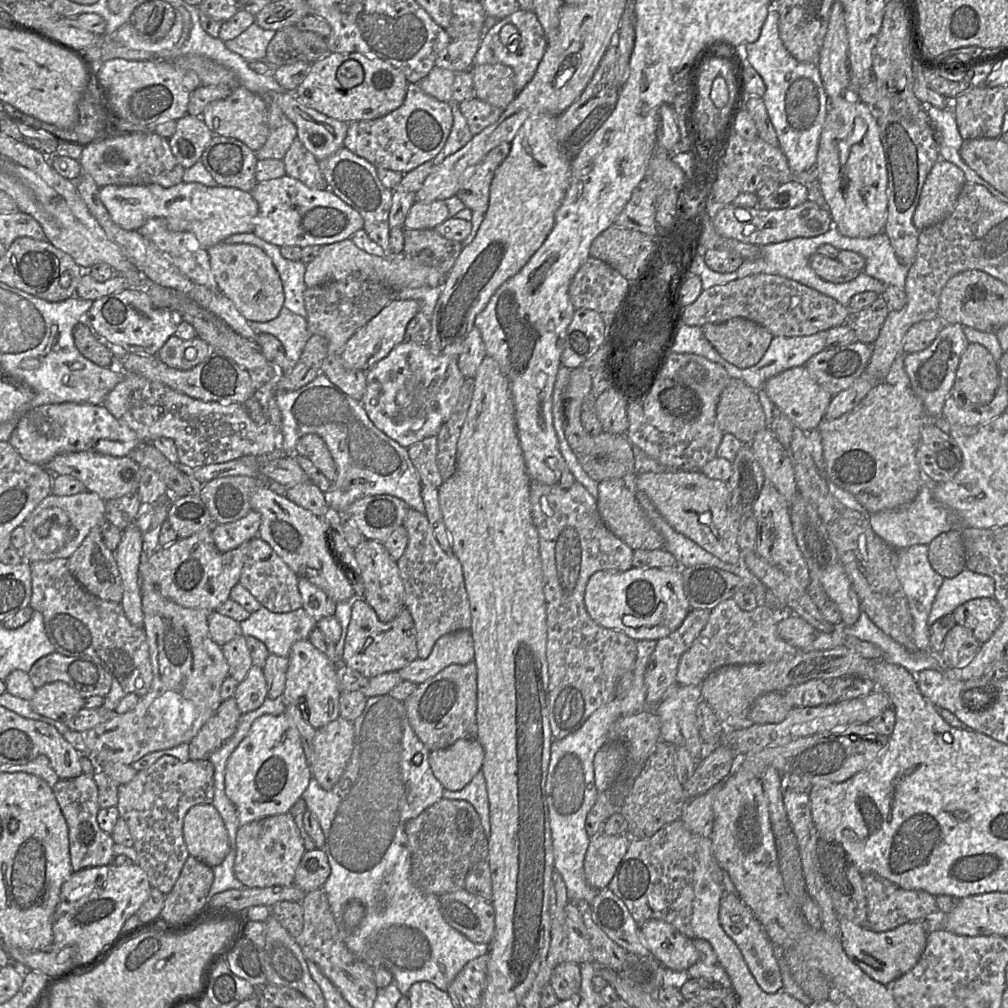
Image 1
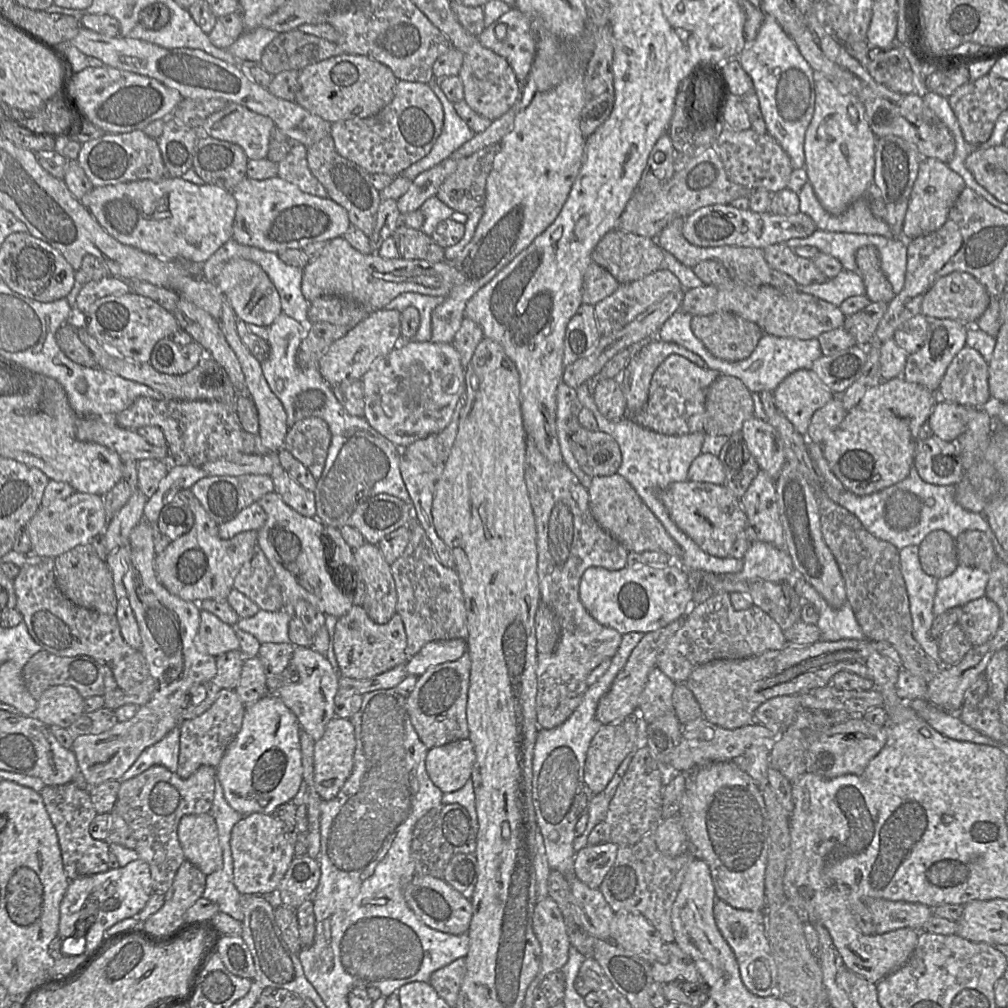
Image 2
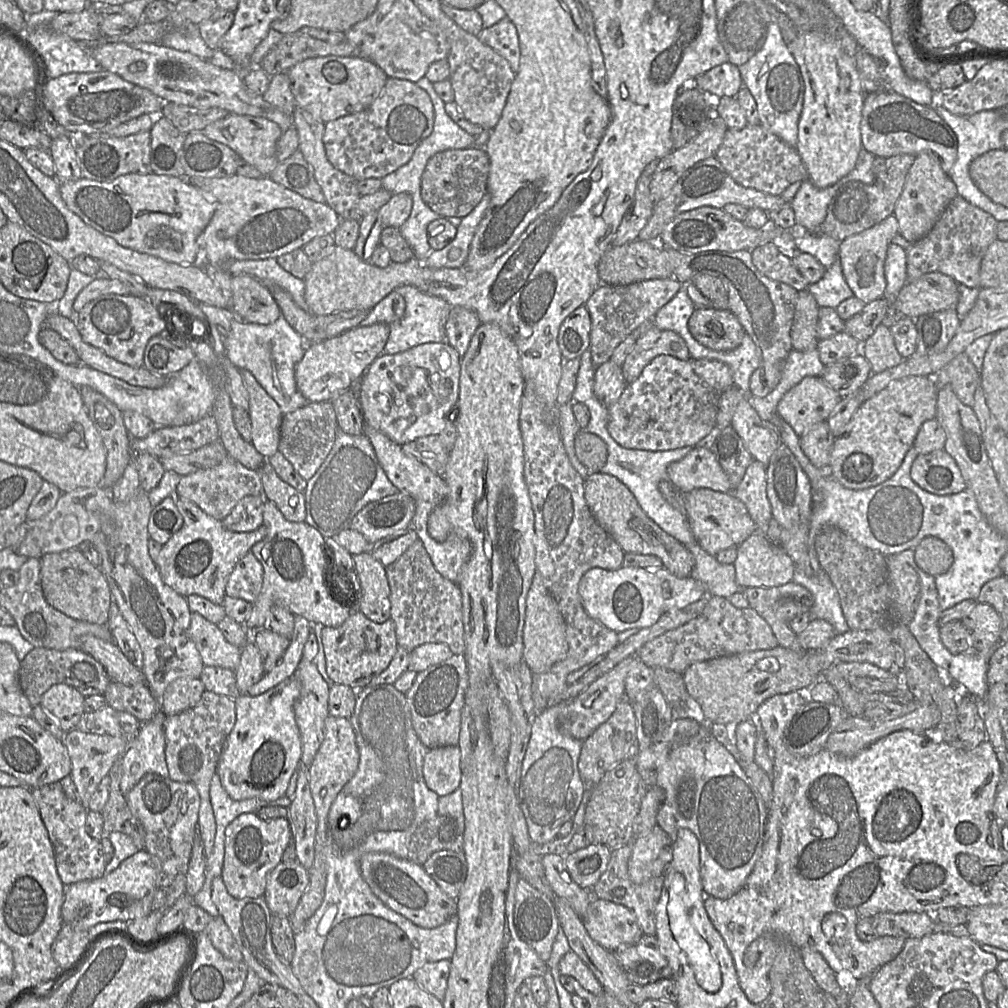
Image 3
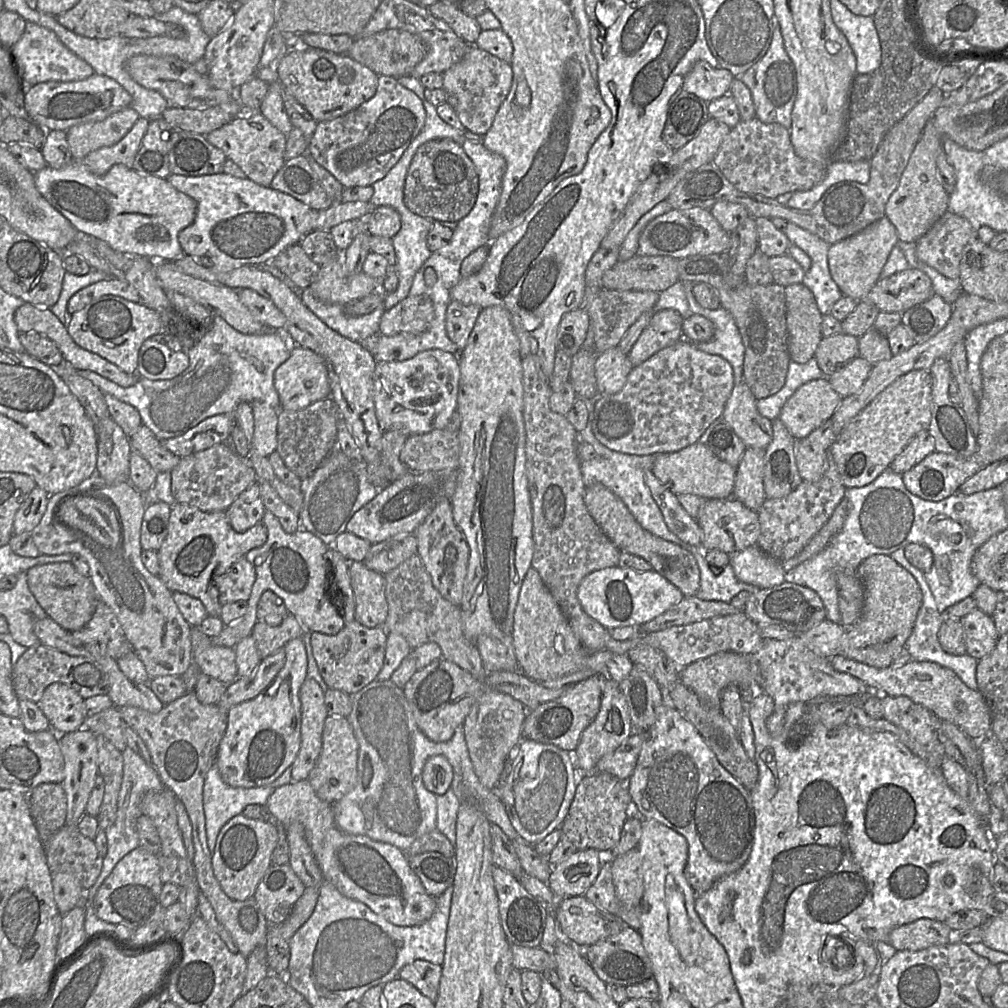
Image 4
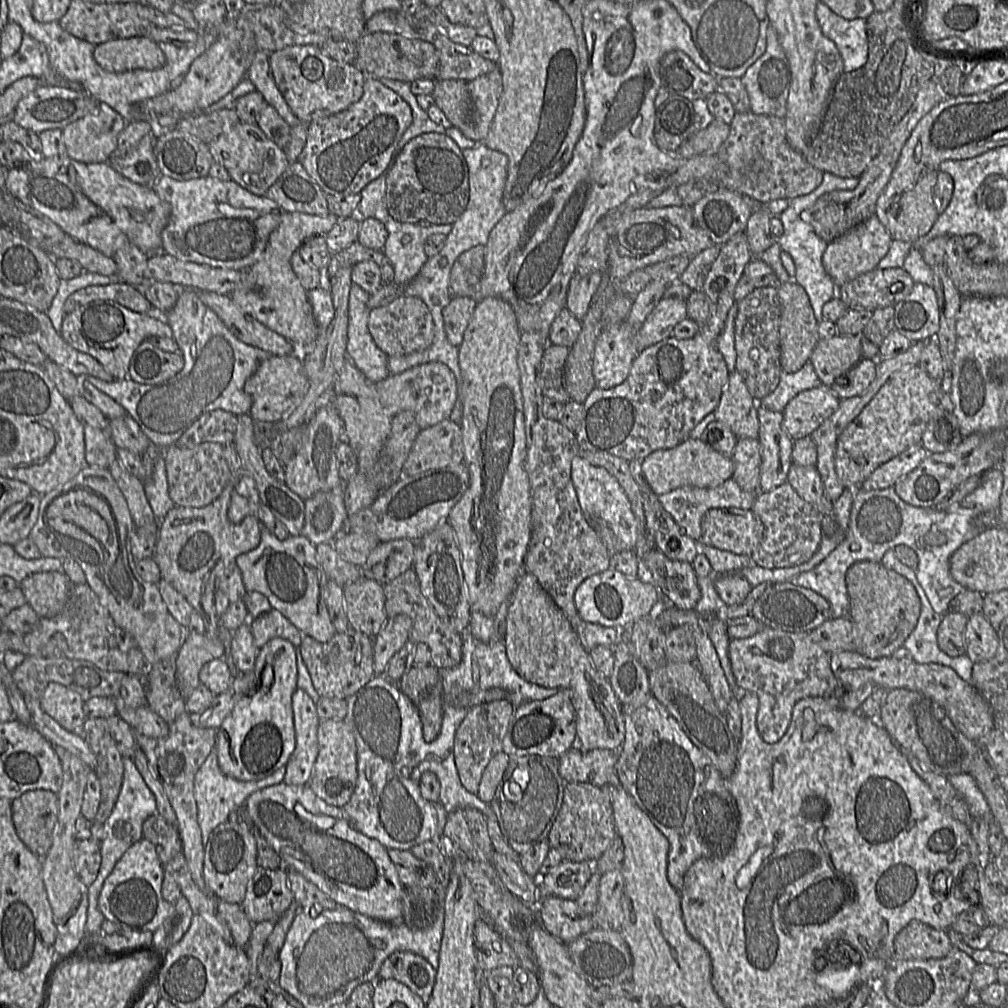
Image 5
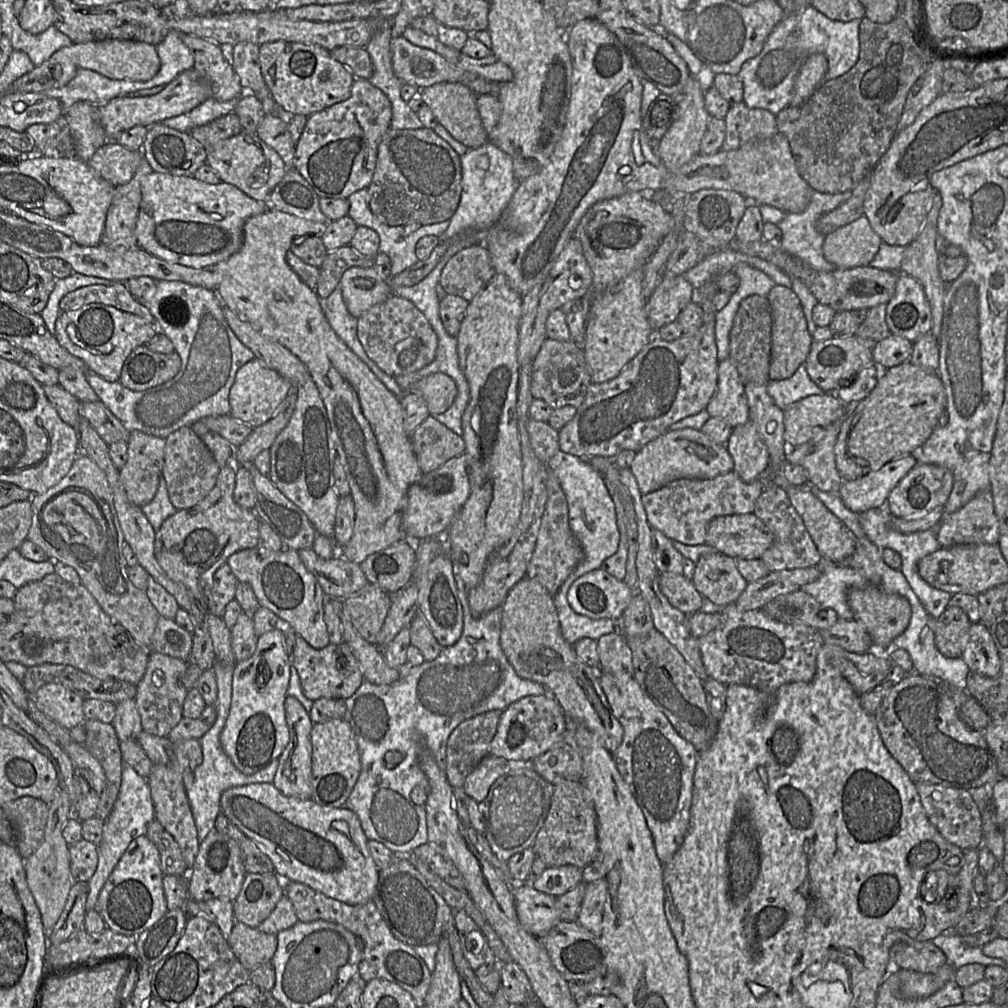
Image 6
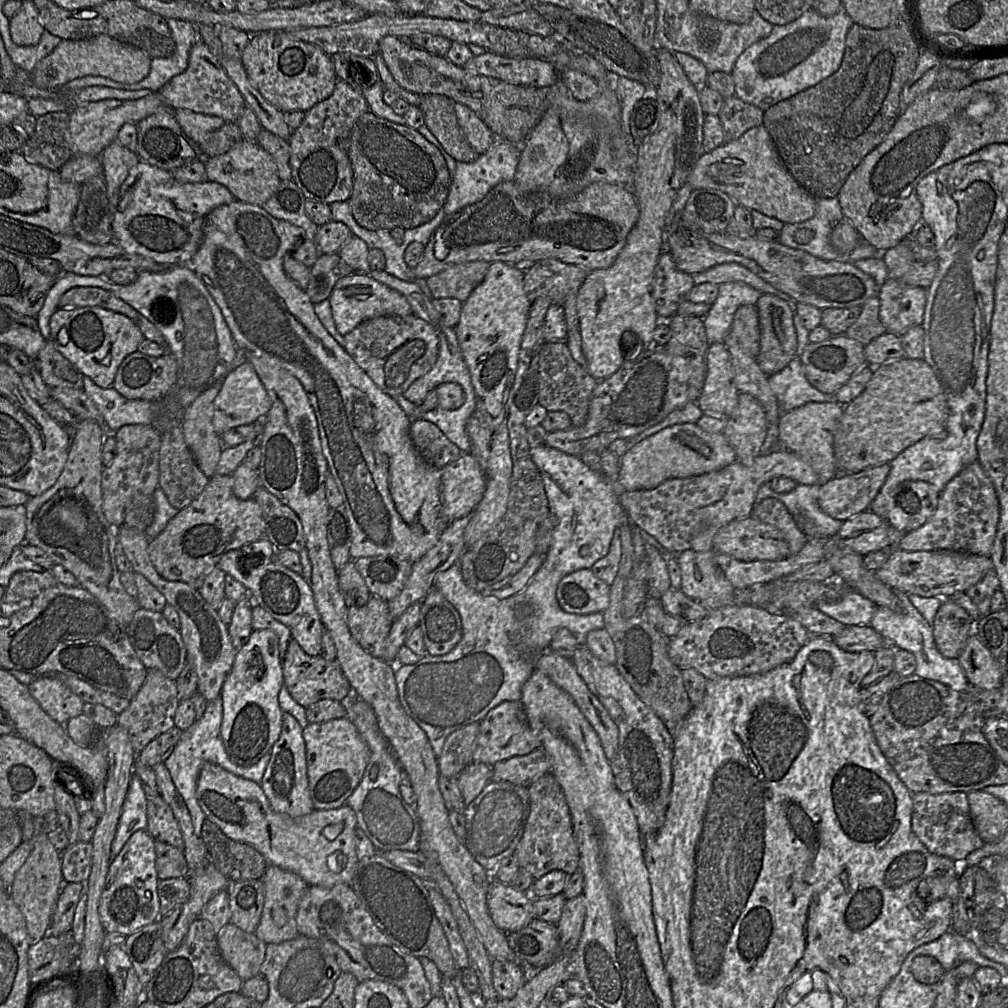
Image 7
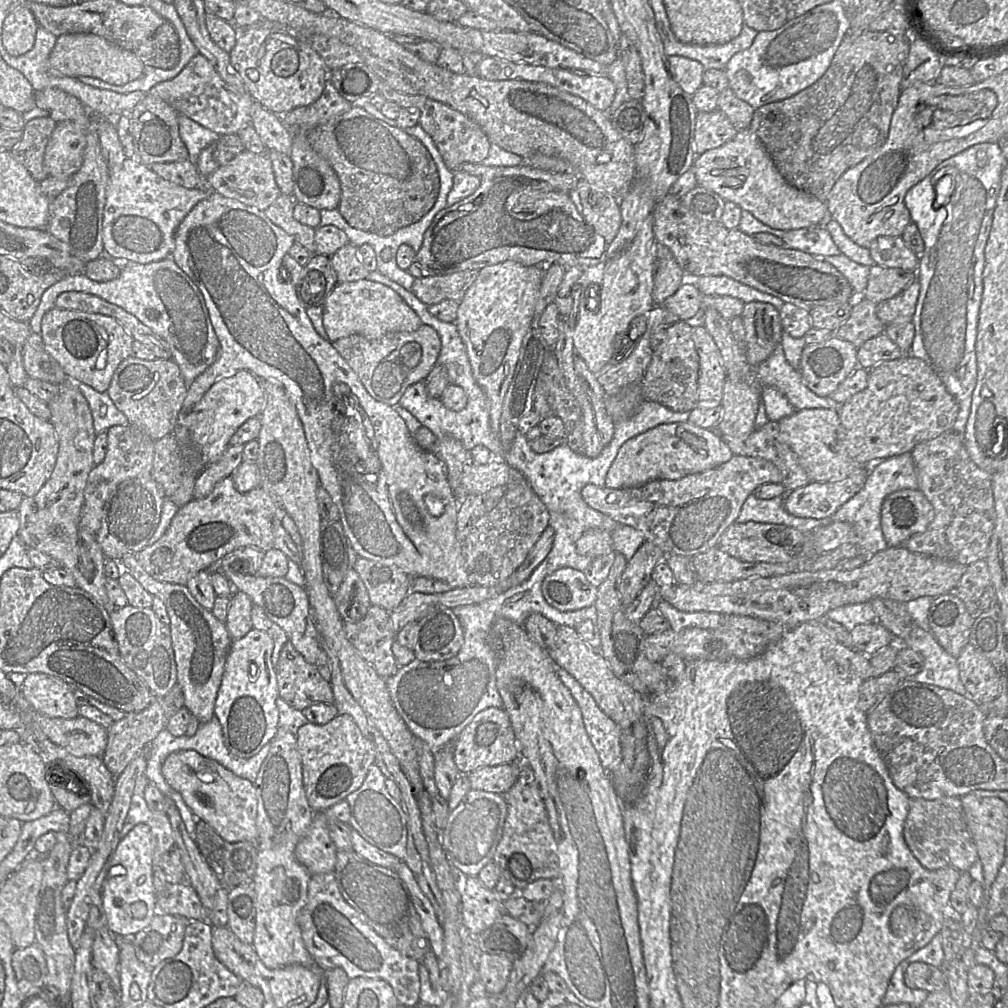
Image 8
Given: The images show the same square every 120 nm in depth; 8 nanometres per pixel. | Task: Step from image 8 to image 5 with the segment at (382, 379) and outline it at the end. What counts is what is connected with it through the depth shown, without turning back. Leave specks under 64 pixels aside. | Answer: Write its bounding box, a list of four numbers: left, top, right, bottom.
[368,294,434,357]

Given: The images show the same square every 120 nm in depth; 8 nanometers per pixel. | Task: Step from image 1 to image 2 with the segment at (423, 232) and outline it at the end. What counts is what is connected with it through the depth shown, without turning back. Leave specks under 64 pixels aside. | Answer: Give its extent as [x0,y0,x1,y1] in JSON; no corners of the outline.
[392,224,445,262]

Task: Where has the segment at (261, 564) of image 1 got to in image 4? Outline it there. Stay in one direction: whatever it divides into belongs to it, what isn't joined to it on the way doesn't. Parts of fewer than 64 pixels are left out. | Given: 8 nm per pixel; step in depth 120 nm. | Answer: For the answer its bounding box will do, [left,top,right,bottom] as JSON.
[218,557,256,606]

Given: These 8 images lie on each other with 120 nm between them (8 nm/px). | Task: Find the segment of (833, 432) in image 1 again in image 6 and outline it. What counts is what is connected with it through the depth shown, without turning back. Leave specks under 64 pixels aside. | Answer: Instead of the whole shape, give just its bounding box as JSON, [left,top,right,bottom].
[834,361,946,480]

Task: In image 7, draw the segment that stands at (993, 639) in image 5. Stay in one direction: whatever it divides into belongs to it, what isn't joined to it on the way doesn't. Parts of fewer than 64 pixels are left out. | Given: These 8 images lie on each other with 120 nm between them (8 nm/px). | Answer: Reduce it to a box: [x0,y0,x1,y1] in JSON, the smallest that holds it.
[958,634,1001,690]

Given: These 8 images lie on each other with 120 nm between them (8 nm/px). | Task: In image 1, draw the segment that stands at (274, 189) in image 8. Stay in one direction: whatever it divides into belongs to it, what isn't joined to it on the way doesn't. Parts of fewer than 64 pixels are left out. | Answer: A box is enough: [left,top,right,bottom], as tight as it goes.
[201,85,269,152]

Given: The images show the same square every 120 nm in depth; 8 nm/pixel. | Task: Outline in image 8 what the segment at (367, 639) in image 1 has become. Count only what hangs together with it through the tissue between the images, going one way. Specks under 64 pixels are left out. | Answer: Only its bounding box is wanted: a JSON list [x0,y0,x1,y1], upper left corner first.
[275,641,334,711]

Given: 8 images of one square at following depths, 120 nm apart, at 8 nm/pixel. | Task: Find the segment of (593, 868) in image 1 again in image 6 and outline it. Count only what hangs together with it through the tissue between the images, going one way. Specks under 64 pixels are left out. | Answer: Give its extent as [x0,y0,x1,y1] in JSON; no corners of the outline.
[532,865,582,897]

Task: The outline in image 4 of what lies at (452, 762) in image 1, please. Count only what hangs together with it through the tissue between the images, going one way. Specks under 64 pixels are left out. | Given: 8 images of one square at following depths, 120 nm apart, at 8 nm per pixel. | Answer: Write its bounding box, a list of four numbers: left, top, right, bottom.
[422,755,454,795]

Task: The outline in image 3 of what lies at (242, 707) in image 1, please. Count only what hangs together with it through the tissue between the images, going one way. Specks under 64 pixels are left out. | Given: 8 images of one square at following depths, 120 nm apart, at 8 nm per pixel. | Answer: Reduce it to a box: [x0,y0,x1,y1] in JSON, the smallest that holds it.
[235,641,265,694]

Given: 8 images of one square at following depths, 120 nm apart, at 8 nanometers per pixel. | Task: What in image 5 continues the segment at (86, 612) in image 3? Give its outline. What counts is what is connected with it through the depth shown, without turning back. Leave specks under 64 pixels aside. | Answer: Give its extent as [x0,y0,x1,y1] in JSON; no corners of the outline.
[19,571,72,618]

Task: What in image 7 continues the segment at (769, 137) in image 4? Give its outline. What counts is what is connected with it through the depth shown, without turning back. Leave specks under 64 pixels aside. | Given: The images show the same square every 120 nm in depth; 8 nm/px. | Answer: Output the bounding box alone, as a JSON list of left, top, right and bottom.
[718,96,764,142]

